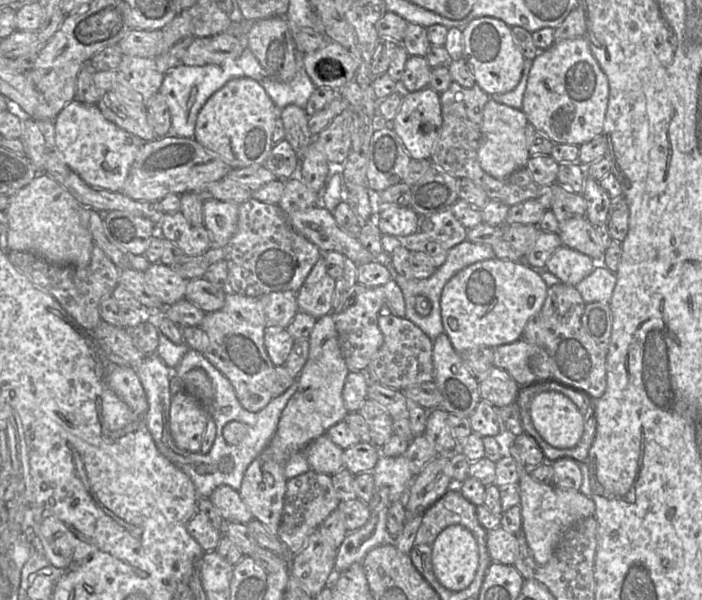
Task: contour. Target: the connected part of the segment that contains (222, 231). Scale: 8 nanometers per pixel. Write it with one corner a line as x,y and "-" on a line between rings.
219,200
203,202
204,227
211,236
213,247
224,248
236,233
238,206

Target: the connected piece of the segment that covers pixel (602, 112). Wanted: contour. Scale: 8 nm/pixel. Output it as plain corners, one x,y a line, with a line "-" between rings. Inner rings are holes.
587,40
554,43
533,61
522,101
522,112
537,132
554,144
581,146
602,135
608,106
608,79

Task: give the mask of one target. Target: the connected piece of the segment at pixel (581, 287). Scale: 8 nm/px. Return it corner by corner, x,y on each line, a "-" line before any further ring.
599,262
596,263
592,272
574,287
586,304
591,302
609,304
615,284
615,273

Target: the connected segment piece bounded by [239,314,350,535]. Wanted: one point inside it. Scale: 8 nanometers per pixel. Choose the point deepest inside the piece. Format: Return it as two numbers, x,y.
317,405

